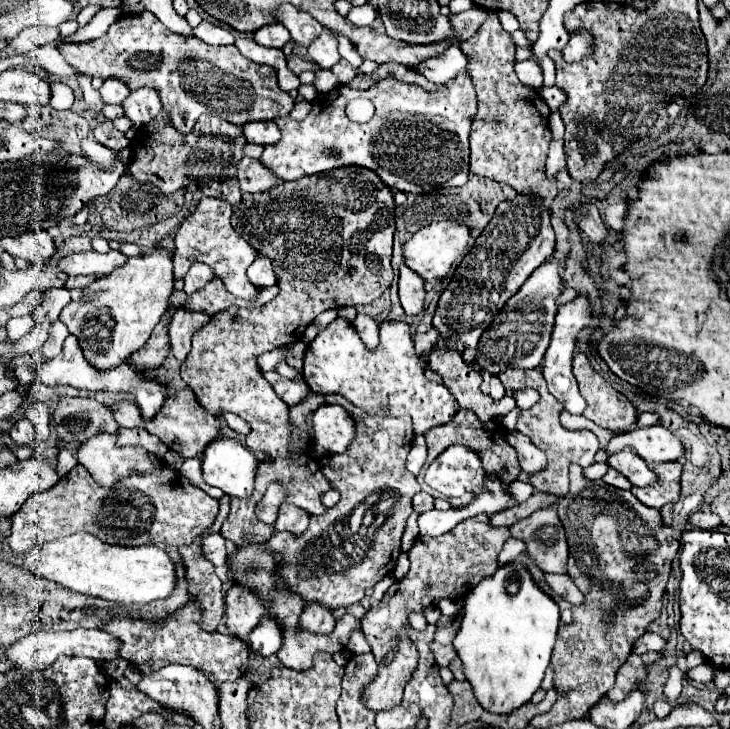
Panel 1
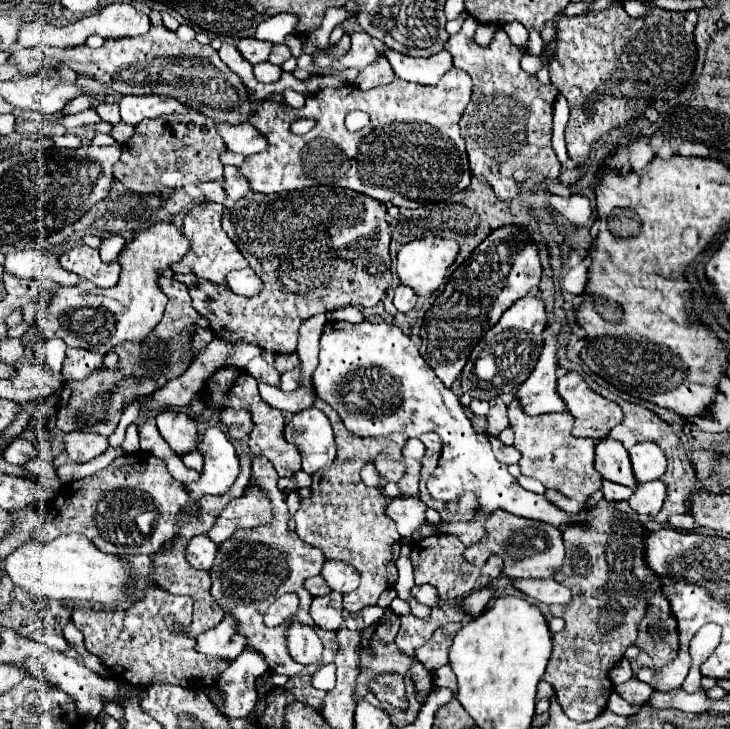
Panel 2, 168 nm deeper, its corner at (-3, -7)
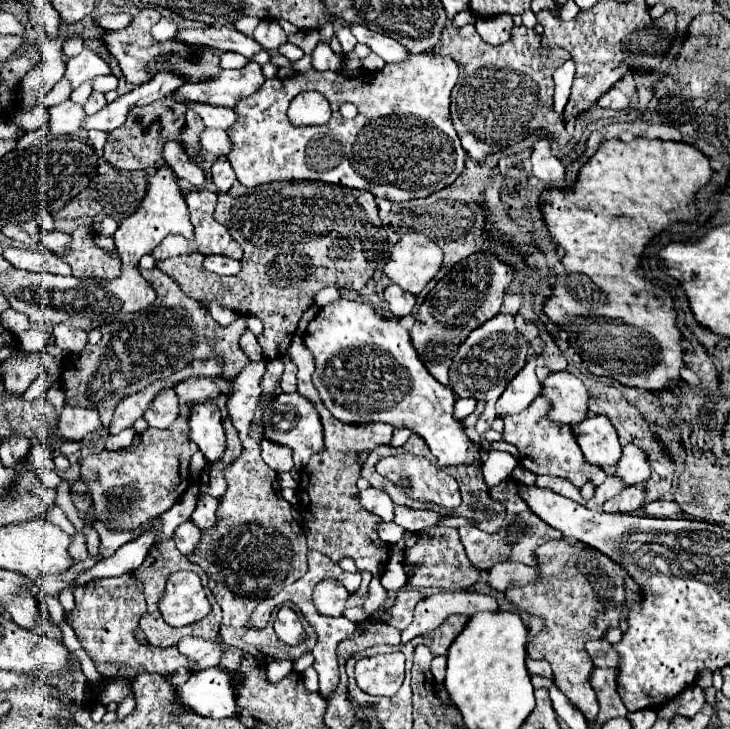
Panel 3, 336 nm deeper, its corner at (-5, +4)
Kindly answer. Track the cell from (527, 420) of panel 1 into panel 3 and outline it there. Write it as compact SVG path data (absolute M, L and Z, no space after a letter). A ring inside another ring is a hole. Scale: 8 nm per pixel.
M537 396L529 404L527 410L523 410L519 414L511 414L505 418L503 440L519 448L521 466L533 474L559 476L559 478L569 480L575 488L581 488L587 482L591 482L593 486L599 486L607 478L603 468L585 462L581 448L577 448L579 444L575 444L575 436L571 432L571 426L555 424L555 422L547 420L547 400L543 400L543 396Z

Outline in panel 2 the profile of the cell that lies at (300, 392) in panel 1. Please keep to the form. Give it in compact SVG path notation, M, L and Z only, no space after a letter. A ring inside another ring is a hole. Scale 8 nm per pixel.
M253 359L253 363L247 363L245 371L247 371L249 375L253 375L257 381L263 381L263 383L273 385L273 387L279 385L281 373L279 373L275 367L267 365L263 359Z

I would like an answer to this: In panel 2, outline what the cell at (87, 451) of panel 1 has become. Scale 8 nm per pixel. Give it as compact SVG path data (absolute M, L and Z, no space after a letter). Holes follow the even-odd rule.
M69 433L65 435L65 451L75 463L87 463L107 451L107 437L97 433Z

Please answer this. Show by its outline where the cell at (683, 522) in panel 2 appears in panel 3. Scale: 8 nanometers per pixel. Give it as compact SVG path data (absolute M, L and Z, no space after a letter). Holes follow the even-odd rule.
M655 500L651 504L645 504L641 508L643 514L647 516L663 516L663 518L675 518L675 516L681 516L679 512L679 506L673 502L673 500Z

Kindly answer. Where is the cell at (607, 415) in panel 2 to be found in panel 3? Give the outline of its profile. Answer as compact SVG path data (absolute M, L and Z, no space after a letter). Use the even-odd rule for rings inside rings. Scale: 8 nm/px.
M551 372L543 382L541 394L551 402L547 418L559 424L577 424L587 416L587 388L569 372Z

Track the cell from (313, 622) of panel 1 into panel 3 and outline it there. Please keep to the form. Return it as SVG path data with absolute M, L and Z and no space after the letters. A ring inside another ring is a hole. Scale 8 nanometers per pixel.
M323 580L313 590L315 608L325 616L341 616L347 598L347 590L335 580Z

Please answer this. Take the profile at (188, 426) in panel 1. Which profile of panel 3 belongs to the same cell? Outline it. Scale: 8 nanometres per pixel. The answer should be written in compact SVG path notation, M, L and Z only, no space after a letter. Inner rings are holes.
M165 388L163 392L159 392L151 406L145 410L143 418L145 422L151 426L151 428L167 428L175 422L175 416L179 412L179 406L177 406L177 396L175 396L175 390L173 388Z

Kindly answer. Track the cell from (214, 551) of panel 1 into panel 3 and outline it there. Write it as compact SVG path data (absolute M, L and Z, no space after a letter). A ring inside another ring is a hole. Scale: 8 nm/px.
M183 522L175 528L175 544L177 544L177 550L181 554L191 554L195 550L195 544L199 544L199 536L201 536L201 530L195 528L195 524L191 522Z

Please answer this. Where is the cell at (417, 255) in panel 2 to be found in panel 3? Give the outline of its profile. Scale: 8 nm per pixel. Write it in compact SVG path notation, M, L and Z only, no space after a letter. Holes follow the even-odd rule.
M405 234L393 246L383 274L417 296L439 272L441 260L443 252L433 240L423 234Z

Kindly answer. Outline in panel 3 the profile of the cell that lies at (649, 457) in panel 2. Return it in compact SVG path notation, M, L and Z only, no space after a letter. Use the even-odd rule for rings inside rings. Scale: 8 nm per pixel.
M625 444L623 446L623 454L619 458L619 462L609 470L613 476L617 476L619 480L625 482L625 486L633 486L633 484L641 484L649 478L651 470L647 464L645 454L635 448L633 444Z

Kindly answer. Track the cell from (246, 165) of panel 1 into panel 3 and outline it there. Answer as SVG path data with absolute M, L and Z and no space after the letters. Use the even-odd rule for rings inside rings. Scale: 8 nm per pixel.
M227 158L215 160L215 164L211 166L211 180L219 192L227 192L237 182L235 172L231 172L231 166L227 164Z

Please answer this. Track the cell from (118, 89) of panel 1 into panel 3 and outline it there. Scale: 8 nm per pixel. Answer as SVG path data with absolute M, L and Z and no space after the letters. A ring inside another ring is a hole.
M91 92L91 96L85 102L83 110L85 110L87 116L91 116L91 114L97 114L105 104L107 104L107 100L105 100L105 94L103 92Z

